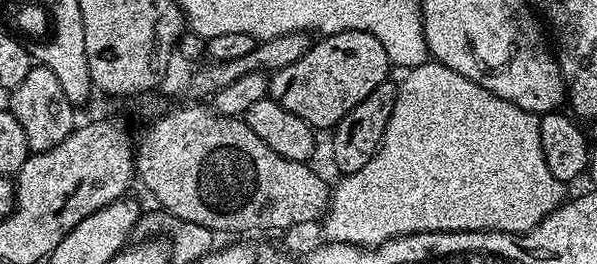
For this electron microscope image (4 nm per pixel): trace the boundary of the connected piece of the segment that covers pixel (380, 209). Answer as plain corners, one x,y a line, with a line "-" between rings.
437,61
411,67
403,75
380,149
364,169
342,175
339,183
333,184
330,206
320,223
329,242
376,247
396,235
429,231
507,231
521,235
565,202
567,186
552,177
544,160
539,116
496,97

